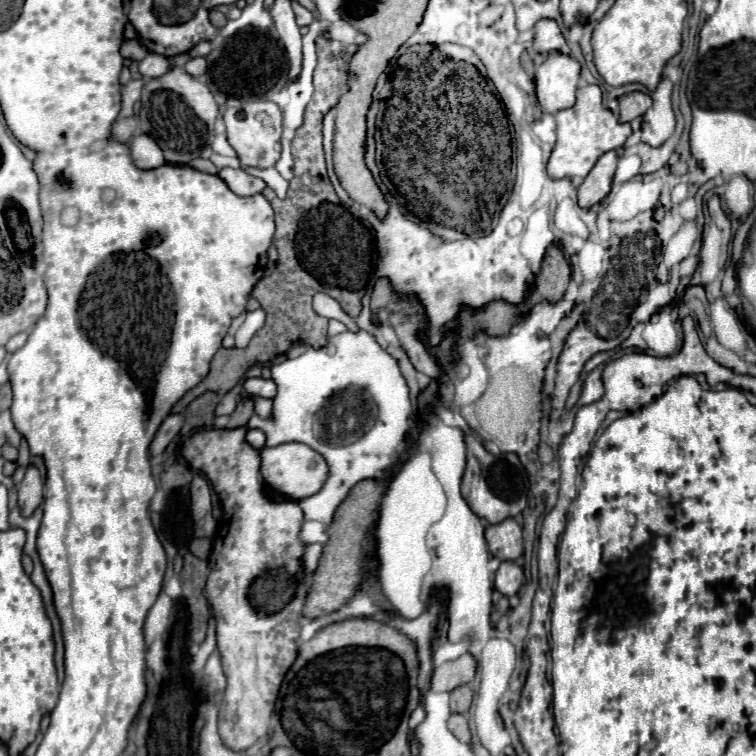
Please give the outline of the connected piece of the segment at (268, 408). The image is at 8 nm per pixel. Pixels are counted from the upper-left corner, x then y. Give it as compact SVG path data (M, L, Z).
M244 394L244 396L254 402L254 412L258 416L268 418L272 414L272 400L266 400L266 398L260 398L260 396L250 396L250 394Z

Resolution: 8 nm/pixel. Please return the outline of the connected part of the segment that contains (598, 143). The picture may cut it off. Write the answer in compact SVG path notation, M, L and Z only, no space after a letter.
M596 84L582 86L576 92L576 104L568 110L562 110L556 114L558 124L558 140L552 150L550 162L548 162L548 176L554 180L560 178L586 178L596 160L610 150L618 150L624 146L626 138L632 134L630 124L620 124L610 110L602 106L602 92Z

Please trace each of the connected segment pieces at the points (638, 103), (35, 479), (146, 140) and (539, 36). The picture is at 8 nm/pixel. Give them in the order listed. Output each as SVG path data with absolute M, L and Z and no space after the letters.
M642 92L626 94L618 102L620 102L620 122L632 122L652 106L652 98Z
M30 464L20 484L20 490L18 490L18 502L22 506L22 512L28 516L34 512L36 506L42 504L42 500L44 500L42 498L42 478L40 478L38 468Z
M146 134L134 136L132 146L130 146L130 154L132 154L136 168L140 168L140 170L152 170L152 168L166 164L164 154L160 152L158 144Z
M542 18L536 22L534 26L536 34L534 34L534 52L538 54L550 54L550 52L560 52L560 54L570 54L570 48L566 44L566 40L562 38L562 32L558 28L558 24L550 18Z

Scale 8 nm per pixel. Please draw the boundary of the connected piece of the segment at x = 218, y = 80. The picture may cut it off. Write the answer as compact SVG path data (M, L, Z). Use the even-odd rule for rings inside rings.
M248 28L232 38L228 38L222 46L214 48L208 56L208 74L218 92L240 98L240 96L264 96L270 88L278 84L288 72L288 60L284 50L278 48L276 40L270 38L264 30Z

